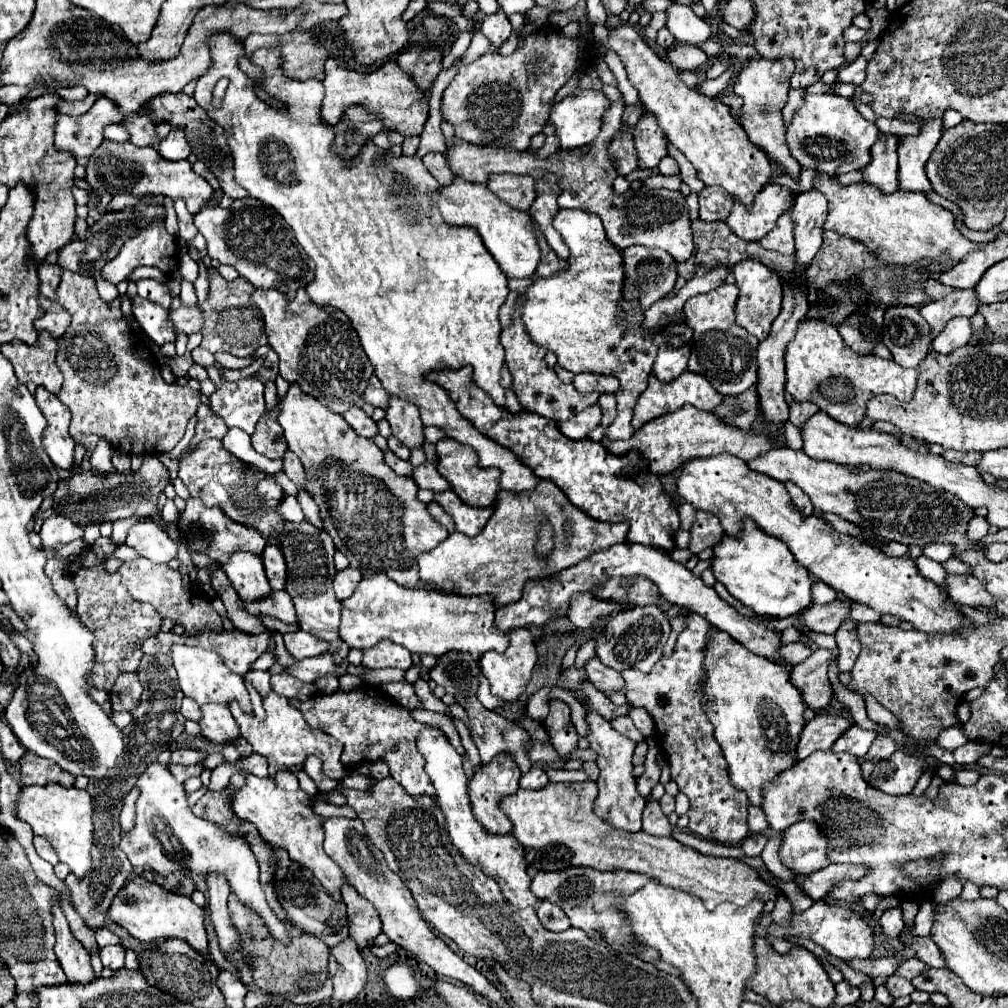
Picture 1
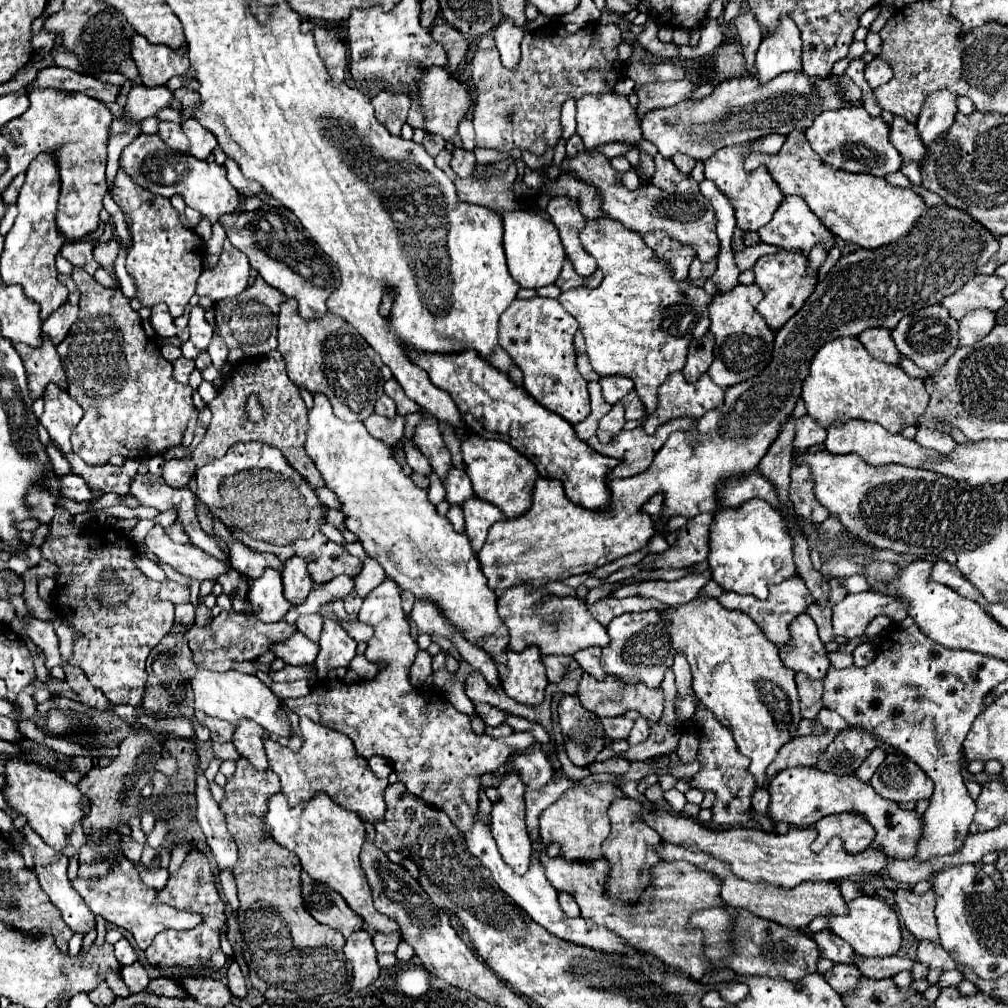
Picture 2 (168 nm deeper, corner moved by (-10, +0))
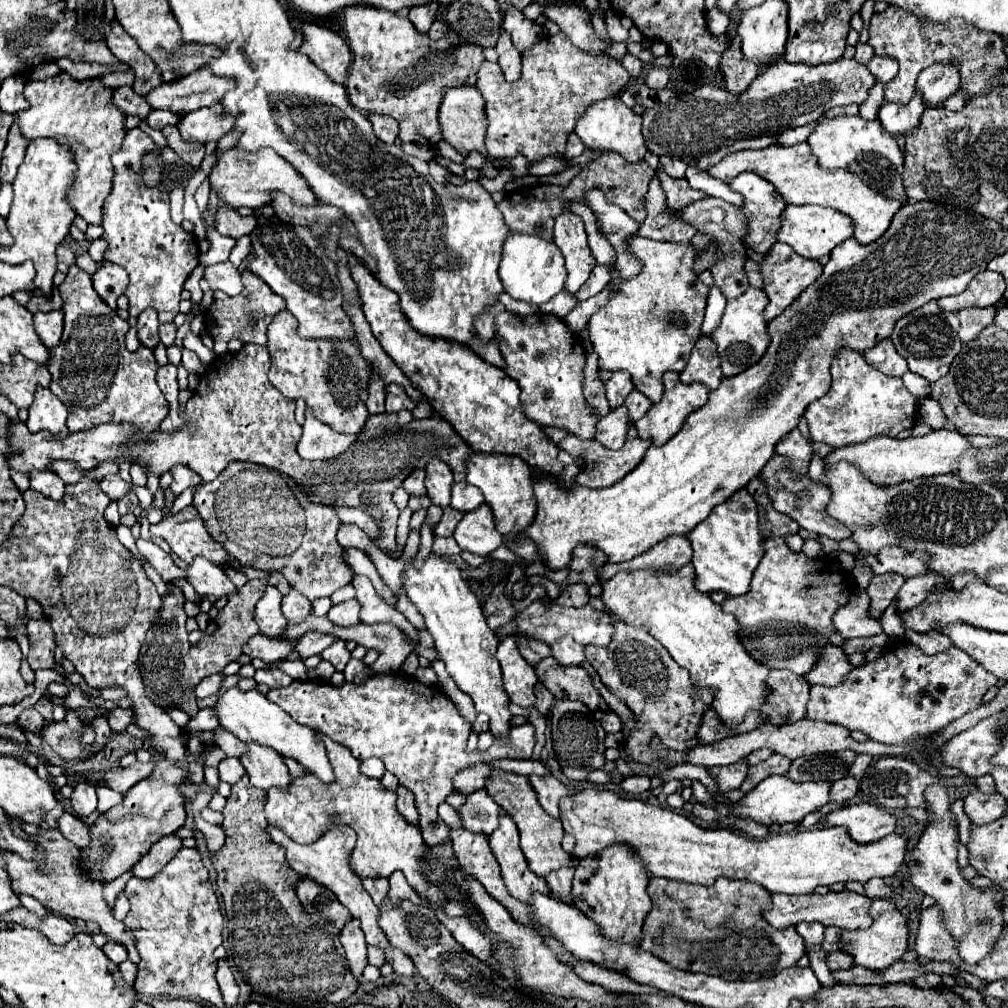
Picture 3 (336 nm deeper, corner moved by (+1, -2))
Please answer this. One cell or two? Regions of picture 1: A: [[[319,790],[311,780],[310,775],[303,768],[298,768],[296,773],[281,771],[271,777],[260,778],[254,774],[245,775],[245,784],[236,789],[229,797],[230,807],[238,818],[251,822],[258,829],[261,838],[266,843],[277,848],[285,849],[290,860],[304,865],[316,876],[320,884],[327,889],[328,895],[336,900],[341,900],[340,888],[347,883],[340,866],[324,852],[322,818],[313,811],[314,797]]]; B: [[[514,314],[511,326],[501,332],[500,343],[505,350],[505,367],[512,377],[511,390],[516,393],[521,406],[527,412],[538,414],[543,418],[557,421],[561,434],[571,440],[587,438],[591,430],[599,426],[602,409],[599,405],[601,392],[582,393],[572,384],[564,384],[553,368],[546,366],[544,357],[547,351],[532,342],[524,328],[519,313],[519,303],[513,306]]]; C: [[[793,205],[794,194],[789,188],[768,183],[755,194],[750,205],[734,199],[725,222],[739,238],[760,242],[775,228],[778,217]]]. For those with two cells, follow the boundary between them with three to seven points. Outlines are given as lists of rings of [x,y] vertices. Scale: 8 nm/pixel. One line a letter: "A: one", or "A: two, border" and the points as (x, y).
A: two, border (295, 773), (299, 787), (308, 796), (313, 798)
B: two, border (598, 403), (592, 403), (569, 418), (557, 421)
C: one

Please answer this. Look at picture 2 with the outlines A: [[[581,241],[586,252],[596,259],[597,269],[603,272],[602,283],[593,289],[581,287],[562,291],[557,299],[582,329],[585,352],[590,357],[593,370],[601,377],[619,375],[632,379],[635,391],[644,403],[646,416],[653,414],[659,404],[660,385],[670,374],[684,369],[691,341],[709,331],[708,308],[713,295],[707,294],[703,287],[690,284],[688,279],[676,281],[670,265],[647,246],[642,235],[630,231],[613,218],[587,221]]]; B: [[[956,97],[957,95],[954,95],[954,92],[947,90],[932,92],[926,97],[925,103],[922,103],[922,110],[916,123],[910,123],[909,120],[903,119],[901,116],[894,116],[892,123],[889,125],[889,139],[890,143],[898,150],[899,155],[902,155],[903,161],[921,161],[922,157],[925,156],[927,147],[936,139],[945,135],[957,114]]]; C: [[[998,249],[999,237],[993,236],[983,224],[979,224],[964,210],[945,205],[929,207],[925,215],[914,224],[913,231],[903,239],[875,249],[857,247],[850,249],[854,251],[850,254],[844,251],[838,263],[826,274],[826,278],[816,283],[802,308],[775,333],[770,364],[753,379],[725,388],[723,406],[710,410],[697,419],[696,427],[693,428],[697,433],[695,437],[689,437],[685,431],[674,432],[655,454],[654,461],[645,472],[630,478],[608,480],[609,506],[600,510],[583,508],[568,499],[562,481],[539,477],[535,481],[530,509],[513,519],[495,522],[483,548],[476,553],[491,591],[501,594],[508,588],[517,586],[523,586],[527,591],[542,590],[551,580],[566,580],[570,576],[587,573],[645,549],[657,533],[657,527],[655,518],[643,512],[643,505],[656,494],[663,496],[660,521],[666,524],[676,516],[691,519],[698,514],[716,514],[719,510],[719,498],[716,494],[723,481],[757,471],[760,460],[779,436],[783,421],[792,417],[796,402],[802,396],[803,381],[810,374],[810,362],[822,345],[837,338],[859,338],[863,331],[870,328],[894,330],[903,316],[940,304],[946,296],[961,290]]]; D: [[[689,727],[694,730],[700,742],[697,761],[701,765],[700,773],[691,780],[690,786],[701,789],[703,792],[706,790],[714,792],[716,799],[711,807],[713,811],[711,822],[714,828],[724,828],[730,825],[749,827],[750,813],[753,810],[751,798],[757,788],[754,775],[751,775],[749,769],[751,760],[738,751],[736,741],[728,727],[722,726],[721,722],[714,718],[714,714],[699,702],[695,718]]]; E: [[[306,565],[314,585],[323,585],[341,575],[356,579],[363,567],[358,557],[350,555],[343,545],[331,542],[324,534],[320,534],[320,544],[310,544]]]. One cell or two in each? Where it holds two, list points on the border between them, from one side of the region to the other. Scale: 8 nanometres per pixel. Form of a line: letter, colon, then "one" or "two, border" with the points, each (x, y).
A: one
B: two, border (915, 123), (914, 126), (918, 136), (926, 147)
C: one
D: one
E: one

